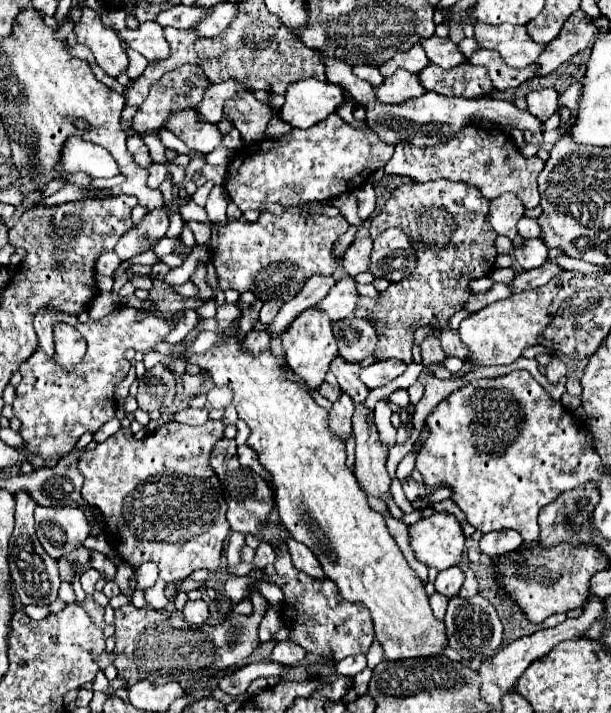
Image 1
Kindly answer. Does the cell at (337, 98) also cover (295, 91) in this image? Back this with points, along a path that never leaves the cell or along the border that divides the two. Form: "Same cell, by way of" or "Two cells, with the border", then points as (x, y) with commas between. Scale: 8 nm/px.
Same cell, by way of (333, 101)

